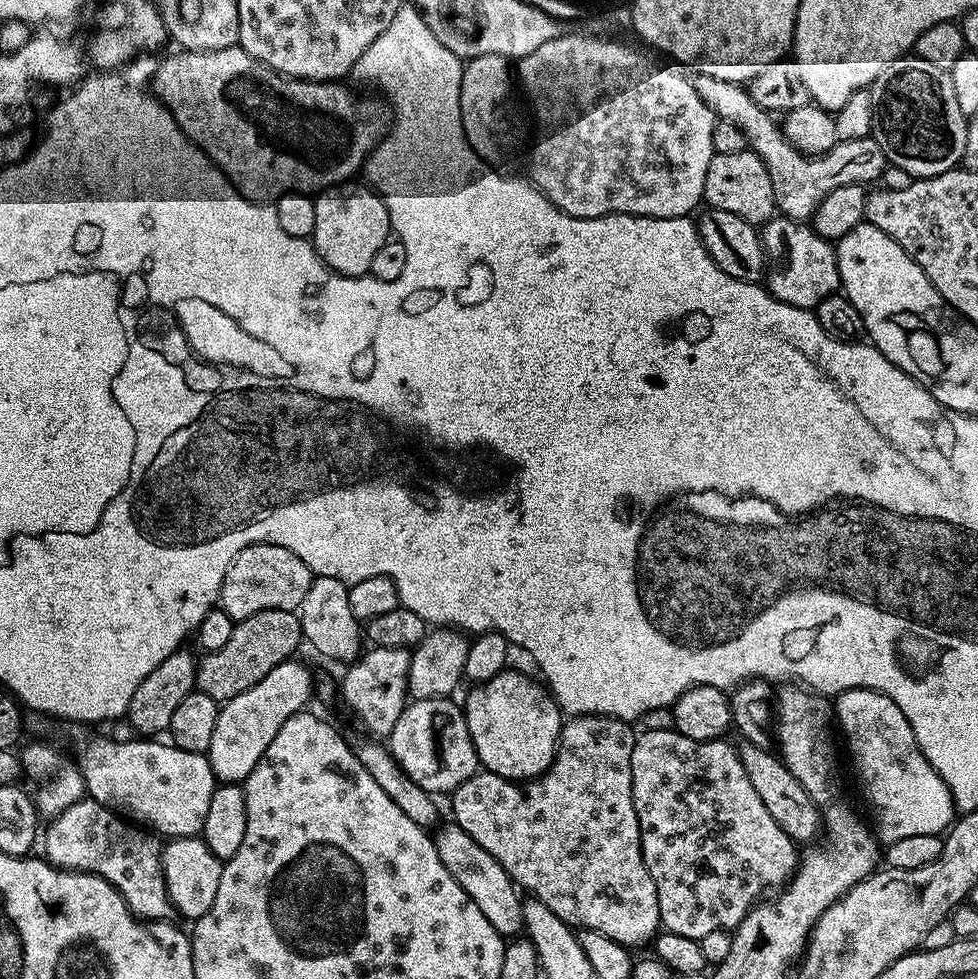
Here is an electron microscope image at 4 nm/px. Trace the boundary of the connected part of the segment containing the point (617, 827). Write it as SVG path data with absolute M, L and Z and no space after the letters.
M574 716L565 719L560 729L560 741L556 744L556 757L541 776L536 776L533 780L517 782L502 778L493 772L477 770L470 779L462 782L460 788L451 793L450 800L452 800L451 819L458 826L462 826L462 830L466 830L466 834L470 834L470 838L474 838L478 846L482 846L482 850L498 858L498 862L504 867L506 874L510 874L517 889L525 893L528 891L529 897L541 900L550 910L554 910L554 914L558 914L558 918L562 918L562 922L571 924L573 929L598 930L606 934L606 938L614 938L614 942L623 944L629 950L636 950L639 944L651 945L661 931L662 925L658 910L658 890L654 890L654 878L650 878L650 870L646 870L644 851L640 845L640 823L638 814L634 810L632 797L630 754L634 750L637 737L637 733L632 732L632 728L633 725L629 721L619 720L613 716Z

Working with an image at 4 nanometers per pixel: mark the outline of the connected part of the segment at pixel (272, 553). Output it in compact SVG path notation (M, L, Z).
M270 543L244 547L236 561L228 567L226 578L220 587L219 607L233 621L261 612L262 609L290 609L297 611L312 584L314 574L293 551Z

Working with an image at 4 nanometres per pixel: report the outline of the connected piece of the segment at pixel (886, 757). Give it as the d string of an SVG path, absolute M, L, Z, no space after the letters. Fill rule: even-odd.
M851 688L839 693L834 700L834 720L844 731L856 776L864 787L864 796L876 819L874 835L881 845L910 838L913 834L941 835L957 815L946 782L930 766L914 738L906 714L894 706L884 692L872 688Z

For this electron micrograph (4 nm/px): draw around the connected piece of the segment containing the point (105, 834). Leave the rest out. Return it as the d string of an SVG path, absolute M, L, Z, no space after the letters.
M91 798L74 802L74 806L66 806L62 814L51 817L47 824L48 829L45 827L42 832L42 844L44 840L43 855L48 863L61 870L89 872L102 877L118 890L118 894L122 894L129 910L143 921L168 920L173 915L173 905L164 880L162 840L155 831L125 818Z

